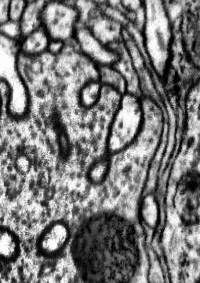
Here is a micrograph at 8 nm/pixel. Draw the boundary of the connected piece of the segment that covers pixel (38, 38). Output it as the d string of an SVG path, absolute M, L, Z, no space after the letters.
M38 27L32 35L28 35L28 37L24 39L24 43L22 43L22 51L28 51L28 53L36 55L36 53L46 51L46 49L48 49L48 43L50 43L48 33L44 31L44 27Z

